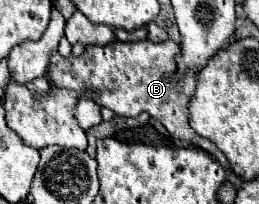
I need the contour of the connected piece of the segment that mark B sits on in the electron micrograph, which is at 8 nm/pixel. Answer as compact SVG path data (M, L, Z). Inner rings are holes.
M149 39L135 41L135 43L121 43L113 41L109 45L97 47L87 45L81 57L61 57L59 53L53 53L53 59L49 63L47 79L51 89L67 89L75 91L75 95L83 95L87 89L93 93L93 101L101 107L111 109L115 115L121 117L137 117L139 113L147 111L153 119L157 119L175 139L187 141L203 151L207 151L215 161L219 161L227 171L229 163L225 155L207 139L197 135L187 117L187 105L191 95L195 93L196 79L193 70L185 73L177 73L175 55L181 53L179 43L165 41L165 43L153 43Z

